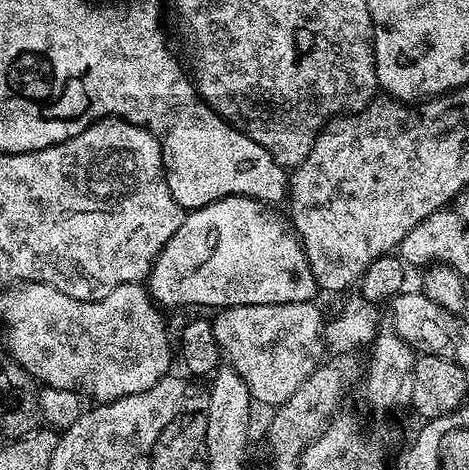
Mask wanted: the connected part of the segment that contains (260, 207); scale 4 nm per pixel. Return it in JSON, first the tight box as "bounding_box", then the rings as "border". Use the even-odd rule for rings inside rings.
{"bounding_box":[148,196,320,310],"border":[[[229,196],[223,200],[212,202],[203,208],[187,211],[180,222],[180,230],[176,230],[176,234],[172,234],[172,238],[168,238],[168,242],[154,260],[154,265],[150,267],[148,291],[154,297],[159,309],[167,310],[166,308],[174,308],[177,304],[199,304],[202,308],[221,310],[235,308],[236,306],[252,306],[253,304],[287,304],[288,302],[314,300],[319,295],[320,289],[312,274],[312,266],[308,266],[308,258],[302,249],[302,239],[294,231],[294,226],[289,219],[283,213],[281,216],[278,211],[277,207],[260,200],[254,200],[250,196]]]}

